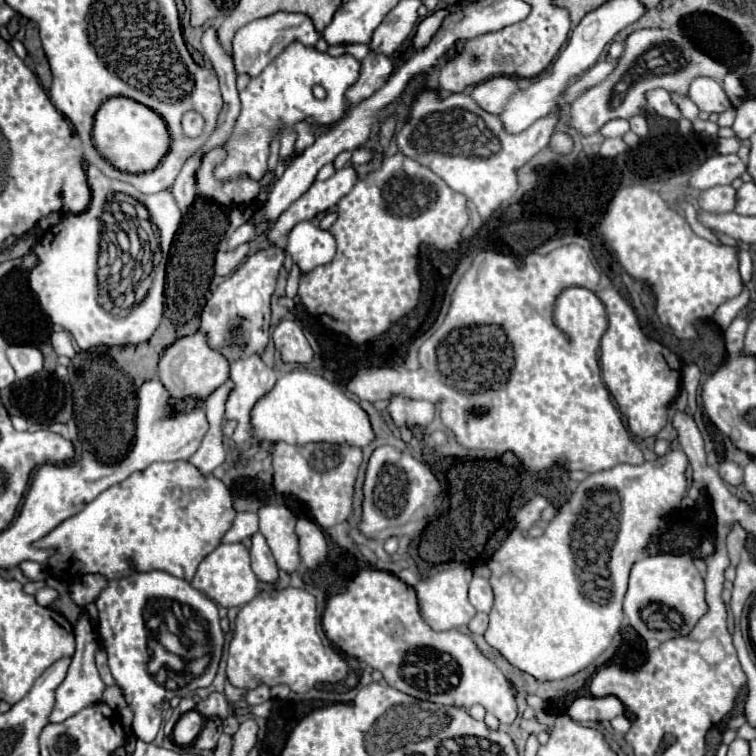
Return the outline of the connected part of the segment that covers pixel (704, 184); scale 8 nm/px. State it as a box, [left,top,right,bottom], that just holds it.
[689,155,745,191]

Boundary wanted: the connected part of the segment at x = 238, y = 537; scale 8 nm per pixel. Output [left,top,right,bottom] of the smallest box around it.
[221,513,257,543]

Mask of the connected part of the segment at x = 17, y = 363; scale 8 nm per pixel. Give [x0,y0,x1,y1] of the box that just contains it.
[7,345,43,379]

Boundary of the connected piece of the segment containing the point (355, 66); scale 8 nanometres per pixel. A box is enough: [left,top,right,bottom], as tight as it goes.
[215,41,361,181]

